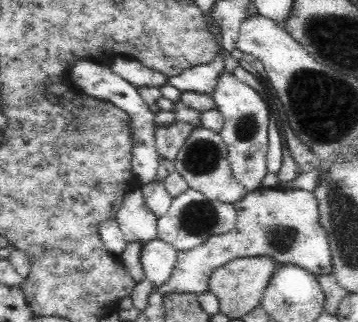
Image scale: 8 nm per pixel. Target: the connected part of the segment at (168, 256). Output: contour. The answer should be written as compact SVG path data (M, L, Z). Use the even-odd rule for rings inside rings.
M158 237L142 245L140 259L144 278L149 279L155 289L171 277L177 264L177 254L172 245Z

